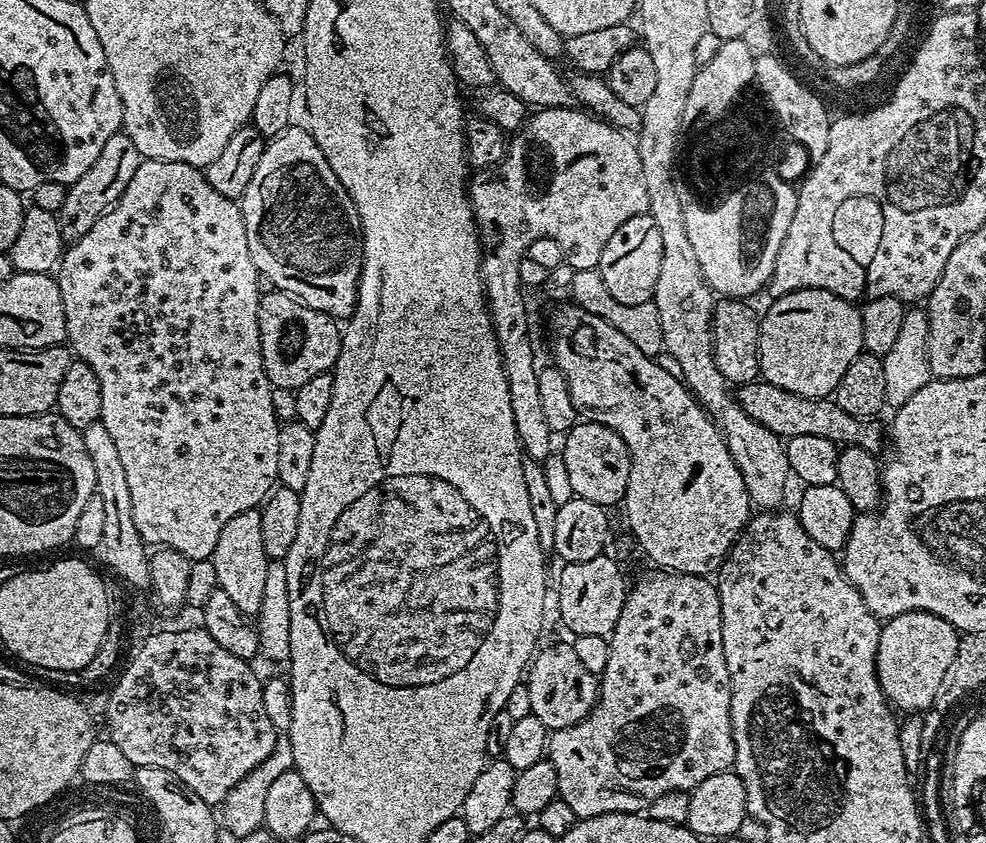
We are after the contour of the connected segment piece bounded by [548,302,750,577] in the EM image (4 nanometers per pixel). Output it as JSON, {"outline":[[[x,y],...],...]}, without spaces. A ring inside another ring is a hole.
{"outline":[[[567,302],[556,308],[552,312],[552,317],[548,320],[548,336],[552,339],[552,360],[551,363],[566,378],[566,386],[570,390],[570,398],[574,402],[577,413],[584,412],[589,421],[593,424],[605,424],[610,430],[614,430],[626,442],[628,453],[632,461],[630,462],[630,482],[626,486],[626,494],[622,501],[622,509],[628,515],[628,528],[632,531],[635,540],[638,542],[641,550],[655,563],[655,567],[665,571],[690,573],[692,576],[707,577],[717,573],[724,562],[725,557],[731,553],[732,545],[735,544],[740,531],[750,519],[750,501],[746,482],[742,482],[742,474],[736,469],[734,458],[728,449],[728,442],[724,438],[723,432],[720,431],[716,420],[712,418],[701,407],[696,397],[688,391],[683,379],[675,371],[667,372],[651,356],[641,352],[638,347],[634,346],[626,334],[621,330],[615,329],[608,321],[604,321],[597,314],[588,313],[573,302]]]}

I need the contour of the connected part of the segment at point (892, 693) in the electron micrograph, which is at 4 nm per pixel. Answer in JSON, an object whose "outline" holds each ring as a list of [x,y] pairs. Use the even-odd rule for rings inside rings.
{"outline":[[[929,612],[898,614],[880,629],[876,673],[893,709],[923,714],[932,707],[946,674],[958,654],[962,636],[950,622]]]}

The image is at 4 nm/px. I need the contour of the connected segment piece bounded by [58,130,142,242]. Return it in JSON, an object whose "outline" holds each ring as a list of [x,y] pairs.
{"outline":[[[124,131],[112,135],[110,142],[102,146],[102,154],[94,158],[94,166],[90,166],[90,170],[86,170],[82,178],[67,185],[68,193],[58,213],[60,233],[65,242],[71,242],[86,234],[86,230],[90,230],[90,226],[98,222],[100,215],[115,204],[116,199],[126,190],[126,186],[130,186],[130,178],[134,178],[134,170],[138,170],[141,159],[138,146],[130,142]]]}

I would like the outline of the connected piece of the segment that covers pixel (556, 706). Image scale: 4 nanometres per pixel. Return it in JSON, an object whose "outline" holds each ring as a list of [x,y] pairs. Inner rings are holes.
{"outline":[[[571,643],[552,644],[549,648],[541,647],[533,655],[526,669],[526,683],[530,690],[532,715],[550,730],[574,726],[596,704],[598,678],[582,666],[578,654],[574,654]]]}

